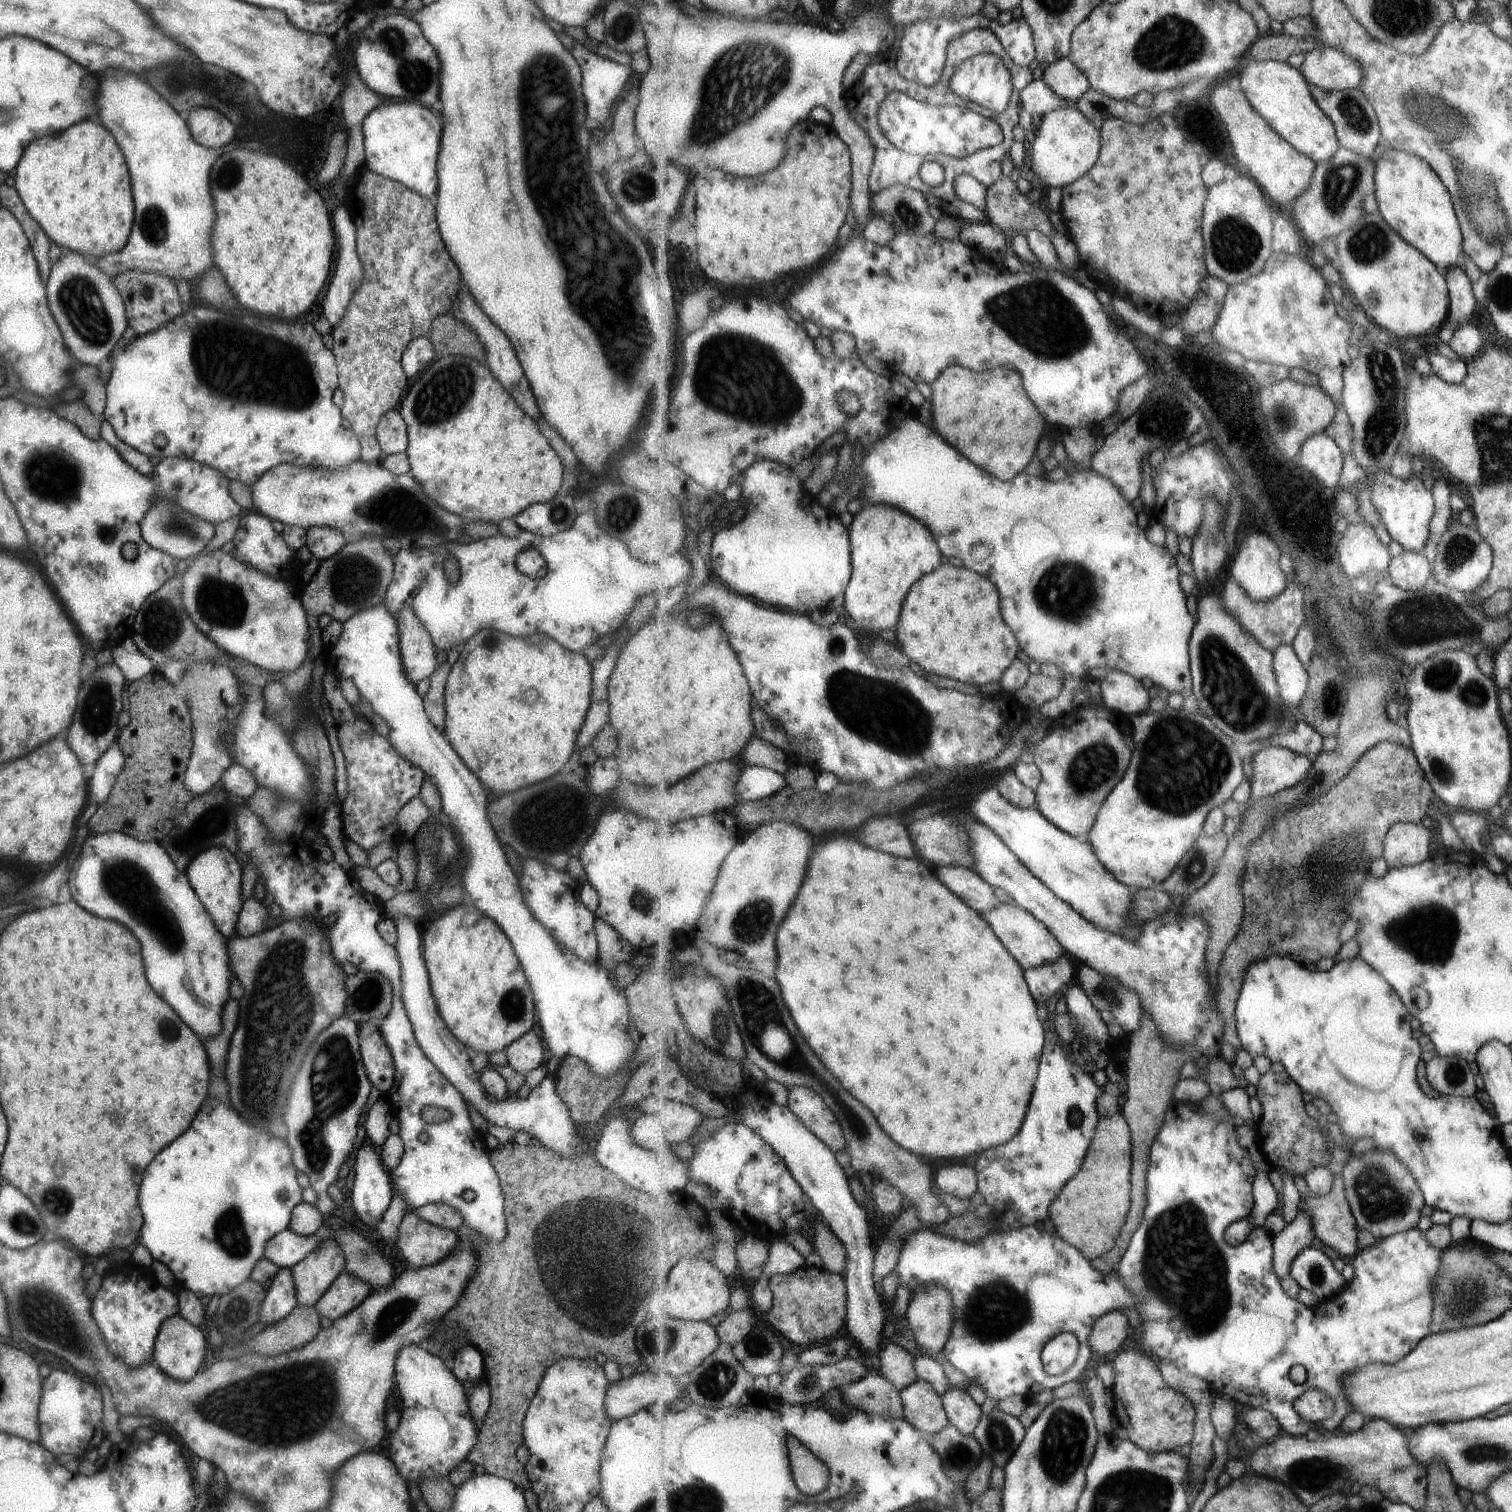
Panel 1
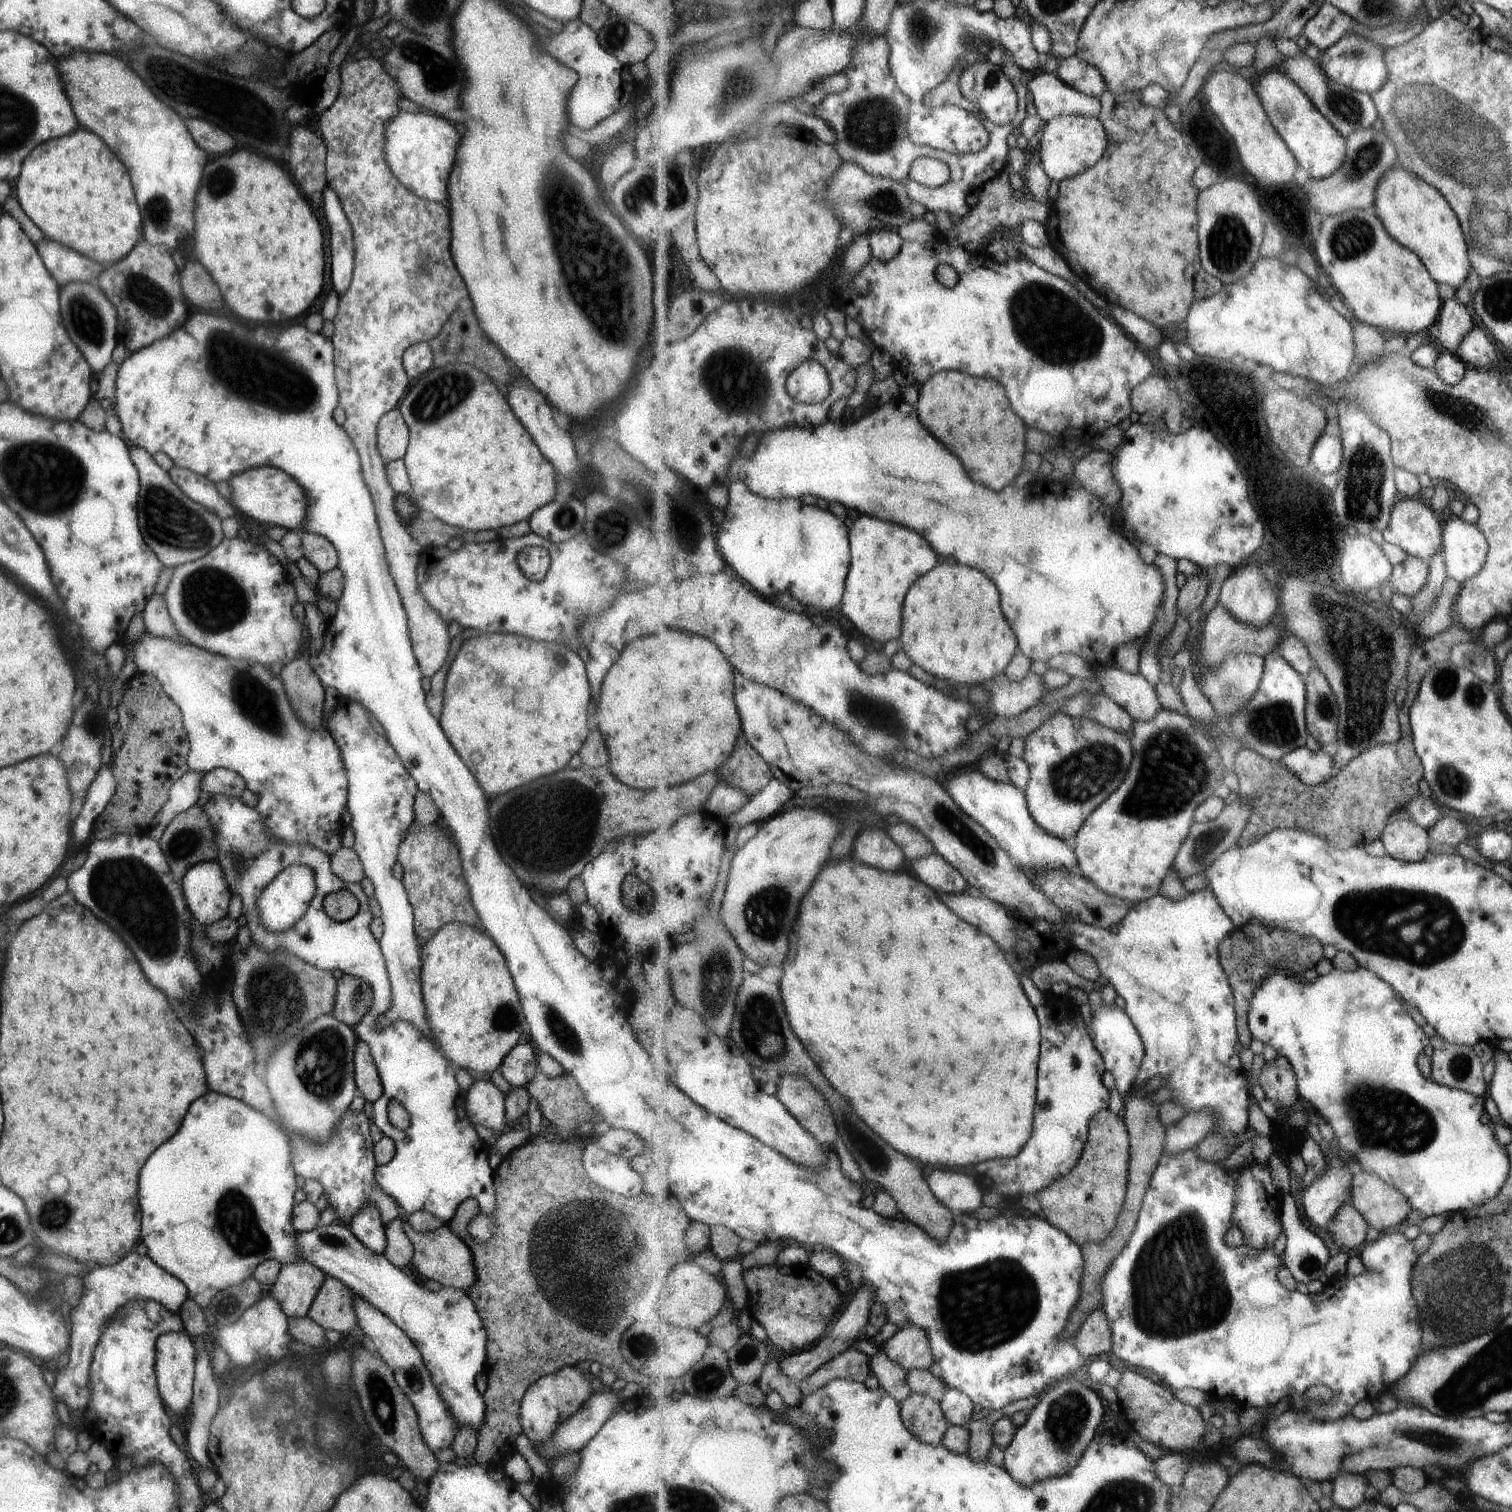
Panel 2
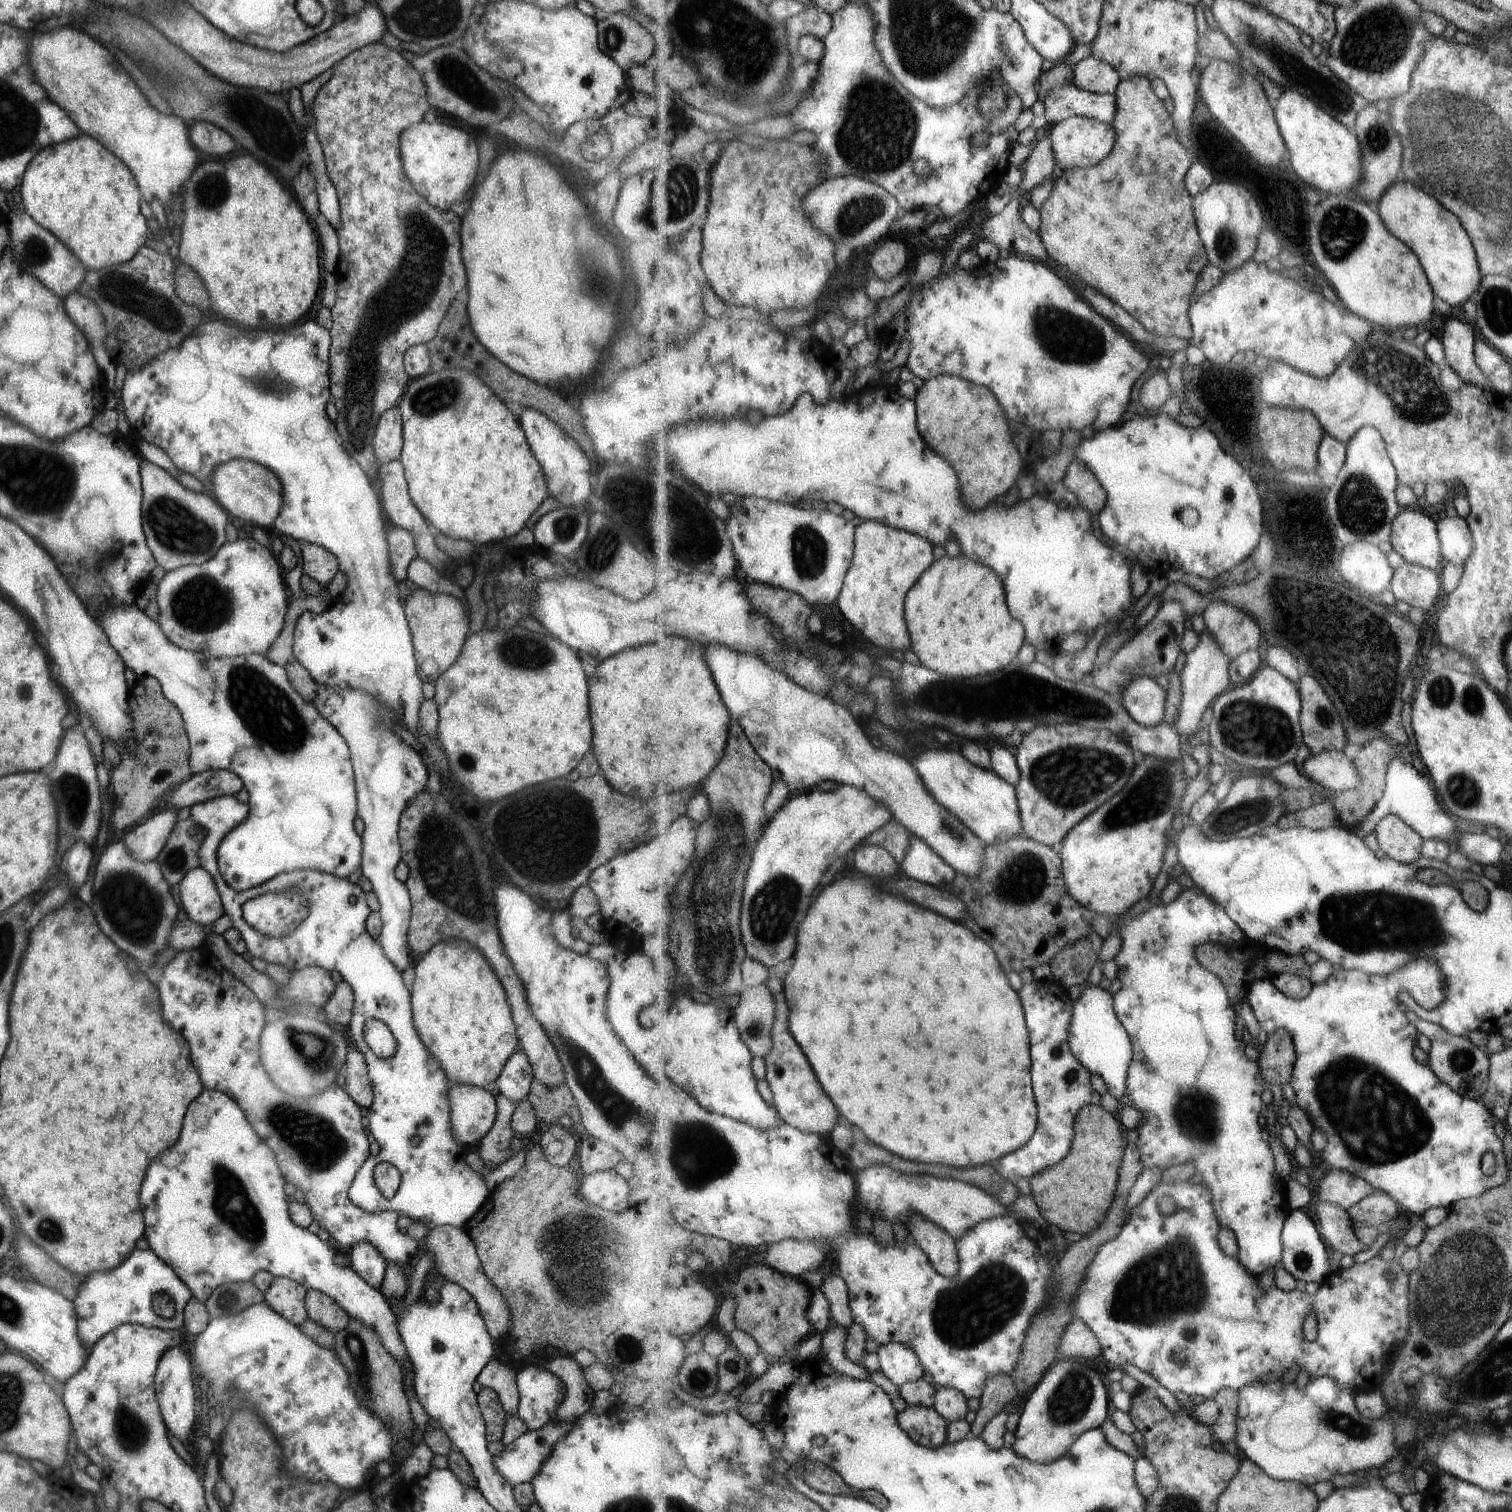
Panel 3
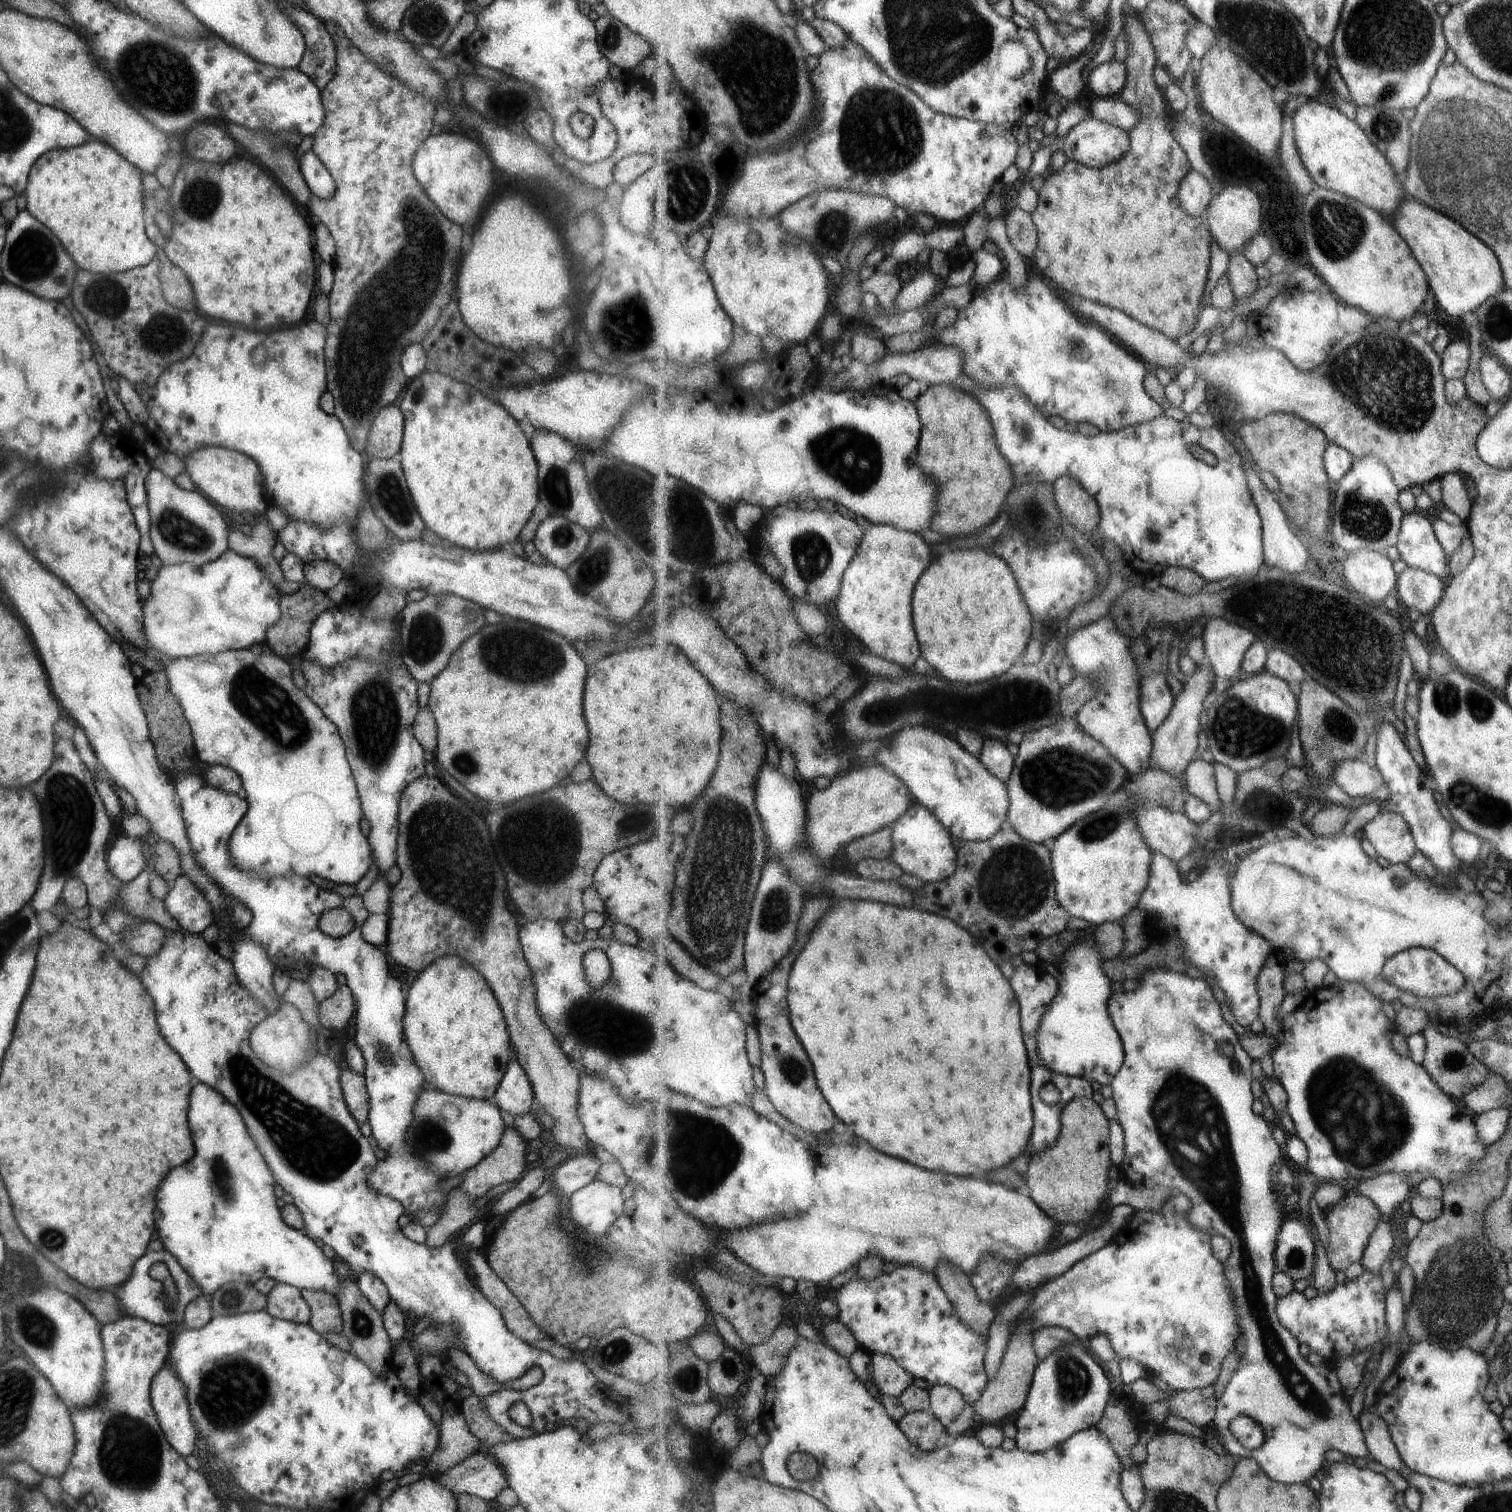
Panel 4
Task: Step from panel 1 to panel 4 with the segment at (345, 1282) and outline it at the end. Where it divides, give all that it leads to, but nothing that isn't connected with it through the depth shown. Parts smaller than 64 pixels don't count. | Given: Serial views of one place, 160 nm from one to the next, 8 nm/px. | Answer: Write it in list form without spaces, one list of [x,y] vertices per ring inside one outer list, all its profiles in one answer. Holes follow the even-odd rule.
[[[300,1289],[310,1308],[309,1326],[321,1336],[342,1332],[342,1318],[335,1295],[325,1291]]]

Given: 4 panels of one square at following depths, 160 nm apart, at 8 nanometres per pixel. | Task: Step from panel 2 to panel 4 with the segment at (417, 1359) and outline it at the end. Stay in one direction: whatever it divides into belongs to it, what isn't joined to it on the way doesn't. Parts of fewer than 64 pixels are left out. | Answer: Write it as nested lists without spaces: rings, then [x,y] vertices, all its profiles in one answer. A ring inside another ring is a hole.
[[[195,1084],[189,1094],[187,1124],[195,1146],[195,1156],[185,1166],[171,1168],[159,1182],[155,1194],[155,1228],[165,1250],[169,1250],[179,1266],[197,1283],[205,1296],[215,1292],[222,1284],[236,1282],[254,1284],[261,1277],[272,1278],[298,1289],[325,1291],[335,1295],[340,1280],[323,1250],[300,1229],[287,1226],[275,1203],[275,1179],[265,1159],[247,1136],[247,1129],[237,1109],[214,1088]]]

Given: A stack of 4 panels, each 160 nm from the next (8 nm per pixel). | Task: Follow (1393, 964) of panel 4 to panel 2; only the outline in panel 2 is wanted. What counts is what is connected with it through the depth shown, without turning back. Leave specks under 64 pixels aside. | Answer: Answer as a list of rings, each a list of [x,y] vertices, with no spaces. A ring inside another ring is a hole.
[[[1359,966],[1353,971],[1342,971],[1334,968],[1328,975],[1318,975],[1312,983],[1299,980],[1293,971],[1275,971],[1265,980],[1261,979],[1260,987],[1254,992],[1248,1014],[1248,1025],[1253,1038],[1271,1046],[1278,1055],[1285,1055],[1290,1060],[1298,1080],[1301,1098],[1313,1104],[1313,1111],[1331,1125],[1339,1148],[1356,1158],[1356,1169],[1374,1172],[1387,1184],[1398,1188],[1411,1201],[1415,1210],[1419,1210],[1427,1217],[1446,1212],[1468,1211],[1481,1206],[1486,1200],[1494,1199],[1501,1191],[1509,1174],[1509,1157],[1506,1155],[1506,1148],[1497,1142],[1491,1128],[1493,1122],[1486,1120],[1484,1098],[1459,1089],[1444,1087],[1435,1083],[1432,1078],[1427,1080],[1421,1074],[1417,1066],[1417,1058],[1427,1048],[1427,1044],[1430,1044],[1431,1034],[1425,1032],[1414,1016],[1405,1010],[1405,1004],[1394,988],[1370,969]]]

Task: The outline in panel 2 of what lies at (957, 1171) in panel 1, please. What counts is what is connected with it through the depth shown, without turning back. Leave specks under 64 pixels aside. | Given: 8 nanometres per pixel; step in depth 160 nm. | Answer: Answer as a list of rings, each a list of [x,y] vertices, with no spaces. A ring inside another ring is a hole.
[[[935,1170],[930,1174],[928,1183],[935,1196],[953,1213],[972,1214],[983,1206],[983,1190],[976,1176]]]

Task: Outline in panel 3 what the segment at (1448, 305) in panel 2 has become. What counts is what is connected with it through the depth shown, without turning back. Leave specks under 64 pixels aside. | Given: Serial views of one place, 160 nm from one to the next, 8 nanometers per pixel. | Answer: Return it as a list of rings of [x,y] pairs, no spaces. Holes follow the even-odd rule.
[[[1455,318],[1446,321],[1441,339],[1444,342],[1447,365],[1449,365],[1465,383],[1492,389],[1492,382],[1475,364],[1472,344],[1476,337],[1474,327],[1465,319],[1457,322]]]

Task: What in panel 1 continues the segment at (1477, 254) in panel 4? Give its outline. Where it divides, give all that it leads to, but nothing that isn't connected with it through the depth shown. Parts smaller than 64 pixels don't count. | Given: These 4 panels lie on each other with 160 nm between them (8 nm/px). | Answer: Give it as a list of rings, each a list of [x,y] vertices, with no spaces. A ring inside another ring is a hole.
[[[1388,147],[1376,162],[1375,186],[1380,214],[1403,240],[1425,254],[1442,272],[1459,268],[1462,232],[1446,185],[1419,156]]]

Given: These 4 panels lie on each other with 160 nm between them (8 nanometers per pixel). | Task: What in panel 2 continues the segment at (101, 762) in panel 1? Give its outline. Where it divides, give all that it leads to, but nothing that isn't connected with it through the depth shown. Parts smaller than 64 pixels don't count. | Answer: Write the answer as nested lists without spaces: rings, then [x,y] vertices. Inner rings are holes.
[[[110,764],[101,765],[90,787],[87,788],[78,816],[83,818],[83,821],[89,822],[91,818],[98,816],[99,812],[104,811],[114,794],[114,785]]]

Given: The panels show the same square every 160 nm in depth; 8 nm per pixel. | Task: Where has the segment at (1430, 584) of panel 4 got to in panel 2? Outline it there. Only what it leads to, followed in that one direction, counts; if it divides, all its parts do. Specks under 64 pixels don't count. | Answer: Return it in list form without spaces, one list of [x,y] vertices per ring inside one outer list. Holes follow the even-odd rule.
[[[1408,555],[1404,561],[1394,565],[1391,592],[1395,591],[1412,598],[1421,591],[1429,579],[1430,566],[1422,558]]]

